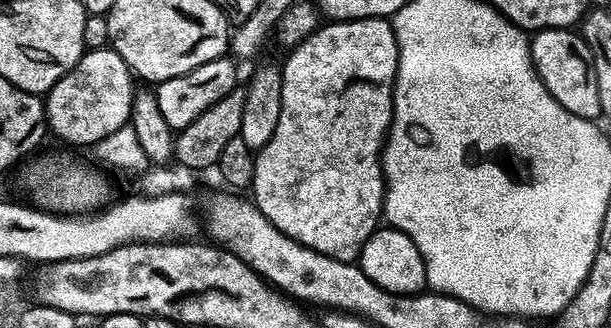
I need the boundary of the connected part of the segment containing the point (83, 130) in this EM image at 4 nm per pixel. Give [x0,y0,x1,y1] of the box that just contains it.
[44,46,135,146]

